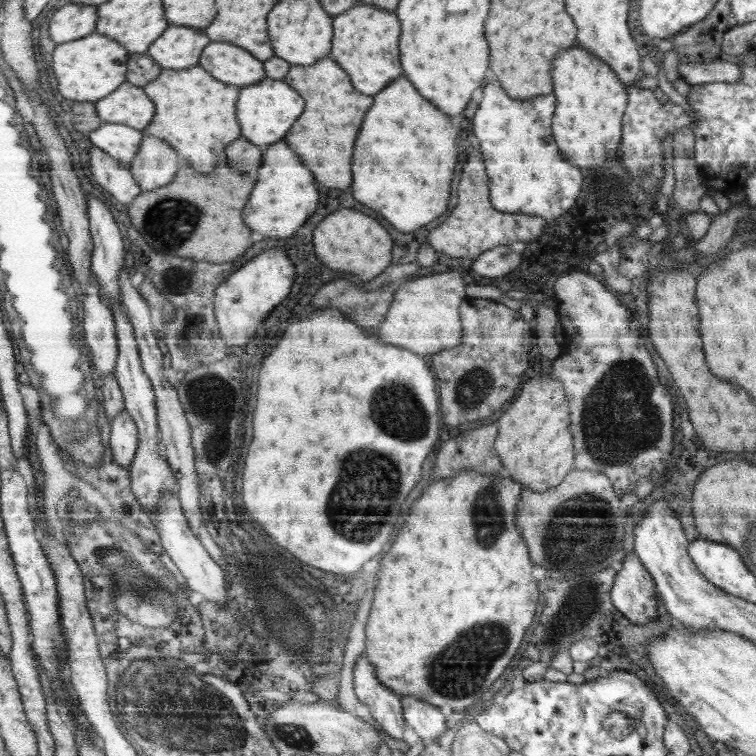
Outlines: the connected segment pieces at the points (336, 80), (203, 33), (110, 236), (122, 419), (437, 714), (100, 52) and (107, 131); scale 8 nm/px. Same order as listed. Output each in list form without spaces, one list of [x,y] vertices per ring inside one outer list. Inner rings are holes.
[[[331,56],[310,66],[292,64],[283,78],[305,100],[303,113],[285,136],[288,144],[300,152],[307,168],[312,168],[316,181],[326,188],[350,188],[352,174],[350,162],[354,152],[354,140],[358,136],[358,124],[372,106],[372,96],[356,92],[350,84],[350,75]],[[332,124],[332,126],[330,126]],[[328,140],[328,142],[326,142]],[[308,162],[308,164],[306,164]]]
[[[172,24],[149,53],[166,69],[184,70],[200,65],[204,51],[212,43],[206,29]]]
[[[87,196],[89,201],[89,213],[91,216],[91,230],[96,243],[95,251],[93,254],[93,274],[97,276],[97,282],[101,286],[101,292],[99,293],[103,299],[117,298],[123,302],[123,290],[120,282],[120,275],[125,269],[126,264],[126,242],[124,242],[124,236],[122,236],[122,230],[114,218],[114,214],[108,210],[108,206],[100,200],[98,197]]]
[[[125,408],[112,422],[111,448],[118,465],[132,466],[140,446],[139,425]]]
[[[402,696],[400,704],[405,724],[412,726],[423,740],[435,742],[446,732],[447,721],[435,705],[415,696]]]
[[[98,30],[80,40],[59,45],[53,55],[59,92],[70,100],[97,103],[128,82],[132,54],[119,40]]]
[[[104,123],[98,130],[91,134],[91,139],[96,146],[103,148],[122,161],[124,166],[132,169],[136,156],[143,147],[145,134],[137,128],[127,124]]]

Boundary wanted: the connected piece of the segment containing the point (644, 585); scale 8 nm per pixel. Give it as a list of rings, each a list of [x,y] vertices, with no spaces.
[[[629,552],[617,572],[612,587],[612,602],[630,622],[644,626],[658,616],[658,600],[648,568],[634,552]]]

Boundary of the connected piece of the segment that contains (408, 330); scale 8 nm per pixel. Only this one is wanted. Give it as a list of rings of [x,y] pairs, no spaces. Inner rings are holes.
[[[458,272],[426,274],[408,281],[395,291],[387,319],[375,332],[380,332],[380,340],[420,355],[431,356],[458,346],[464,336],[461,314],[458,314],[458,306],[464,300],[464,288],[467,288],[466,282]]]

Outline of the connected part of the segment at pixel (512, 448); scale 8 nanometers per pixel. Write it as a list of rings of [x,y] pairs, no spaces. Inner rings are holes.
[[[554,376],[530,379],[517,398],[498,418],[499,429],[494,450],[504,471],[524,487],[546,492],[563,482],[574,464],[573,436],[568,432],[570,414],[562,381]]]

